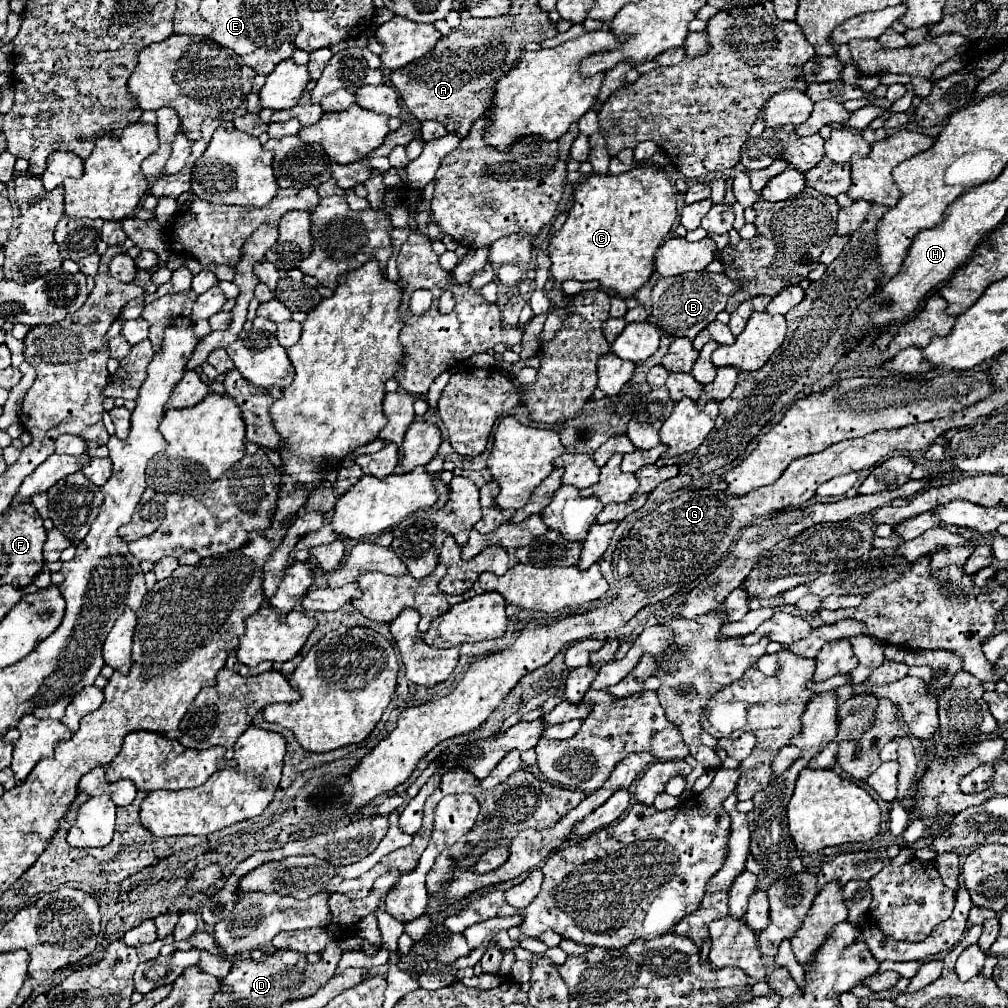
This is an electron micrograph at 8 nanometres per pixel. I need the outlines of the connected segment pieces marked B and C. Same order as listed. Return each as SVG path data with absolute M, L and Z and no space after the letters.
M682 273L676 277L658 279L652 289L652 323L658 331L672 337L688 337L694 339L706 325L710 325L720 311L724 311L726 301L732 293L736 293L738 283L728 279L724 273Z
M658 165L634 167L620 175L598 175L592 173L574 189L574 205L568 211L566 223L550 239L550 273L558 281L600 281L608 289L614 289L620 297L632 297L634 291L648 281L654 271L654 251L672 231L672 225L678 217L678 193L674 193L672 183Z

